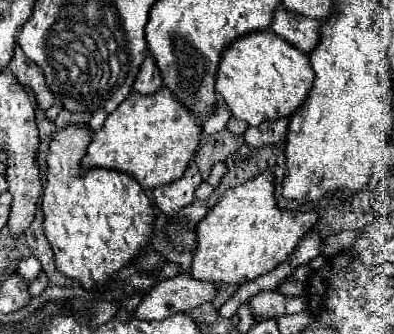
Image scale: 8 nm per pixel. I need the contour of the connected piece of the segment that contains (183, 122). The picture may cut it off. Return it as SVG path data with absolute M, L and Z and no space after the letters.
M167 86L155 94L133 92L115 112L107 116L103 128L93 134L83 166L99 166L131 174L143 188L163 186L183 176L189 162L195 158L201 146L201 122L201 116L175 98Z

